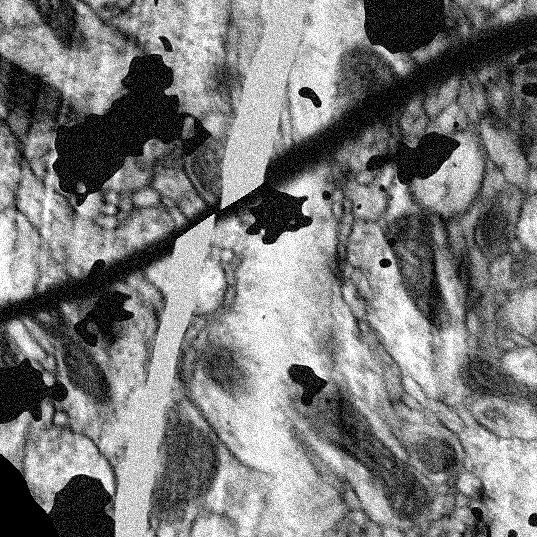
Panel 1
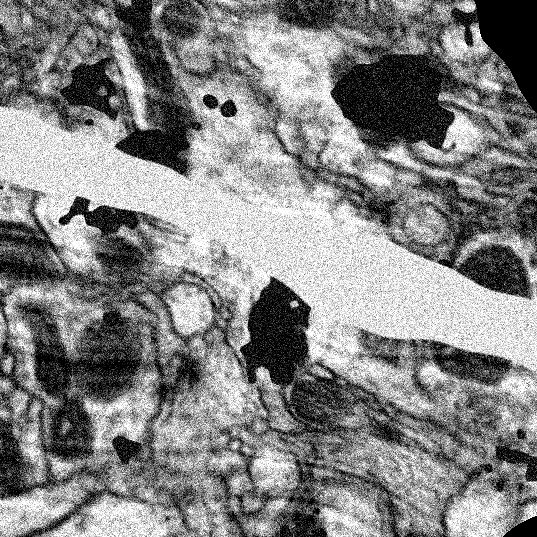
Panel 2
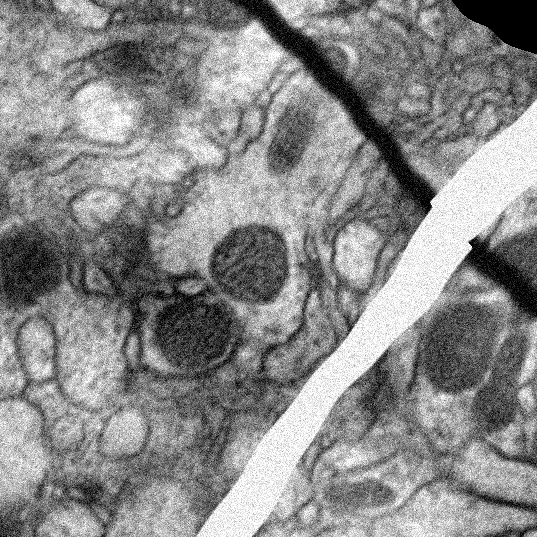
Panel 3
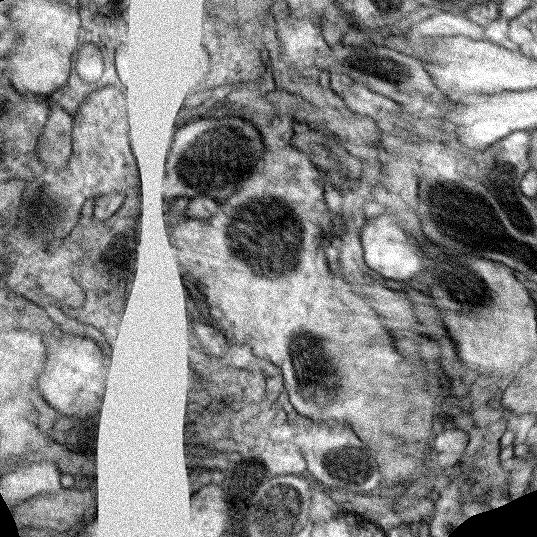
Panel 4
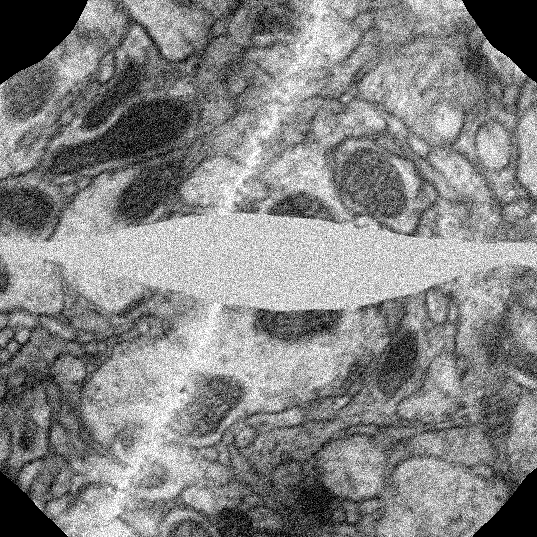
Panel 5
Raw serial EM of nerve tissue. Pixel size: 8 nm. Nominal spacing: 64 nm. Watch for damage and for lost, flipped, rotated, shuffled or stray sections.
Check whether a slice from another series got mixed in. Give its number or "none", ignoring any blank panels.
none

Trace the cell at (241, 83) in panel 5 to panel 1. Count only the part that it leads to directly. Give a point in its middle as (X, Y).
(105, 350)

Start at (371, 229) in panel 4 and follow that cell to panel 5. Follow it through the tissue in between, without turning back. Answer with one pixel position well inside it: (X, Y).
(208, 185)

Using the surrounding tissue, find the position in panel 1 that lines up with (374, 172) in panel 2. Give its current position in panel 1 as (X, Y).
(368, 210)

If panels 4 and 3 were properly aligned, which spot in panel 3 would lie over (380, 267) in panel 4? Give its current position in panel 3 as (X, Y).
(344, 233)

